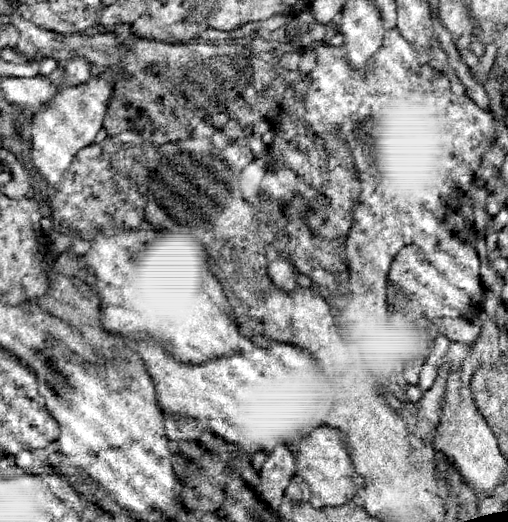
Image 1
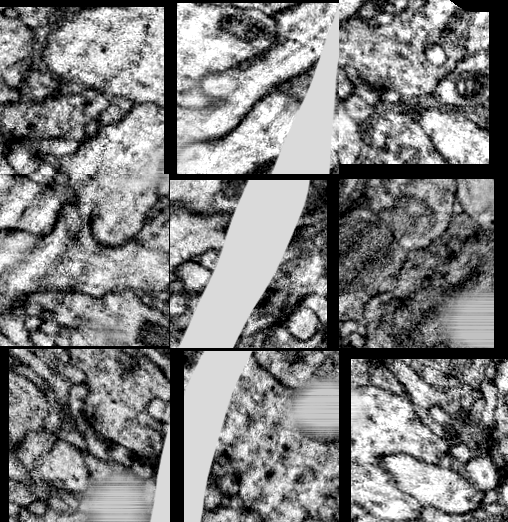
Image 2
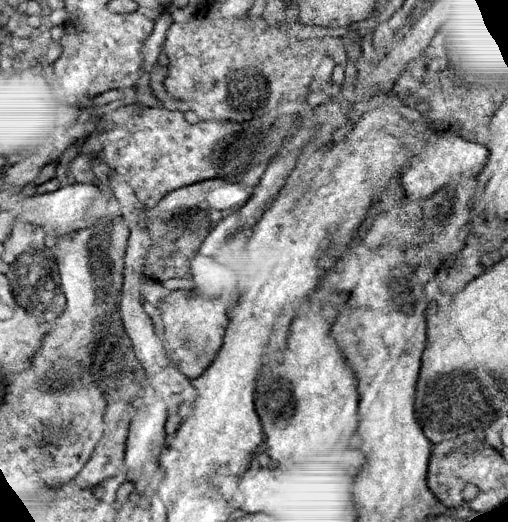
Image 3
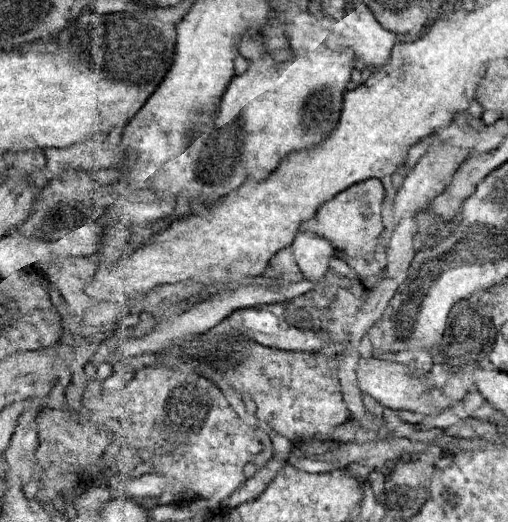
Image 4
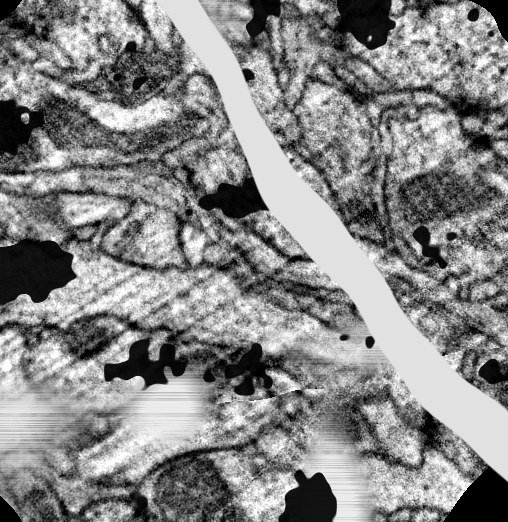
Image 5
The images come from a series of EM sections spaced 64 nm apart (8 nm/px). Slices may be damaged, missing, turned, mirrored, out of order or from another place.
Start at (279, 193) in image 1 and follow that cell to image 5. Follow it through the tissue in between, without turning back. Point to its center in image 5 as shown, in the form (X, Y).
(193, 240)

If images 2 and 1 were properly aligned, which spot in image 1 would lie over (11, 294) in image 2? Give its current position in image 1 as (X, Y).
(401, 424)

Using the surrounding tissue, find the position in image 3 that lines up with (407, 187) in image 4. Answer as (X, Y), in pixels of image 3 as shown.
(163, 385)

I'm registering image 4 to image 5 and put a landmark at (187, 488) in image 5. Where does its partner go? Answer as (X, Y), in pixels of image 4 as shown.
(138, 55)

